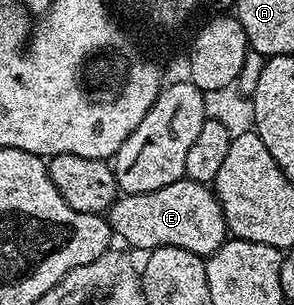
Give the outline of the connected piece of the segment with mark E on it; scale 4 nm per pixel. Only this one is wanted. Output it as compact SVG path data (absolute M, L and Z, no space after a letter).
M186 177L154 192L121 193L106 211L106 217L113 235L119 241L121 238L125 247L133 246L128 247L133 251L147 252L173 246L207 256L214 253L229 237L228 225L215 193L205 183L192 182Z

